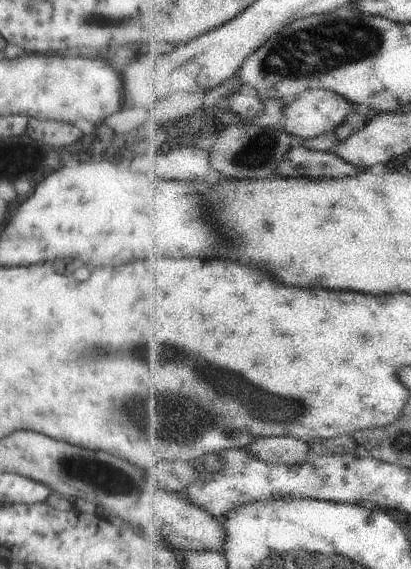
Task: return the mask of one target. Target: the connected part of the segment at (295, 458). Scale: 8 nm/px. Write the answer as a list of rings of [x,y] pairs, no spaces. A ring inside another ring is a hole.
[[[261,438],[250,444],[247,450],[269,464],[295,466],[303,463],[311,453],[311,443],[297,438]]]

